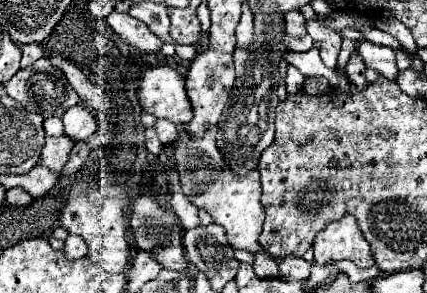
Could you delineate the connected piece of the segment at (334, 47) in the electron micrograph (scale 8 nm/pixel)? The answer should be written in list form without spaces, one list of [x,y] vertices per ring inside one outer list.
[[[316,18],[306,22],[306,32],[316,40],[320,42],[320,58],[322,62],[328,66],[328,68],[336,68],[336,58],[338,58],[338,52],[340,52],[340,44],[342,44],[342,38],[338,32],[318,24]]]

